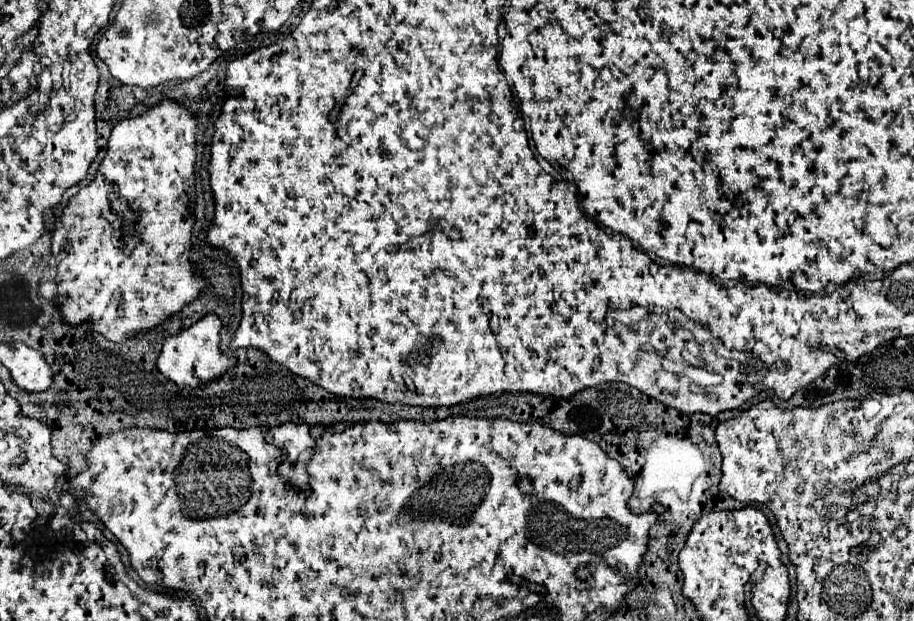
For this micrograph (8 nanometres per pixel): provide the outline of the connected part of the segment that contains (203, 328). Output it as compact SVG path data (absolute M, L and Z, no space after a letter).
M205 315L203 319L199 319L189 329L169 337L163 343L161 355L157 359L159 371L167 379L171 379L179 389L183 389L183 387L195 389L195 387L199 387L199 383L217 381L223 373L227 373L229 369L233 369L237 365L237 359L231 359L231 357L221 353L221 349L219 349L219 331L221 331L219 317L217 315Z

